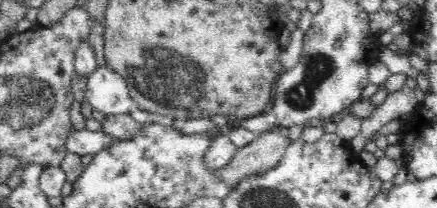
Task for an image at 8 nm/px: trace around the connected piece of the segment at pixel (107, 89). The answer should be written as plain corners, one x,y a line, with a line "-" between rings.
98,67
87,78
86,101
106,115
126,114
134,101
128,84
109,67

